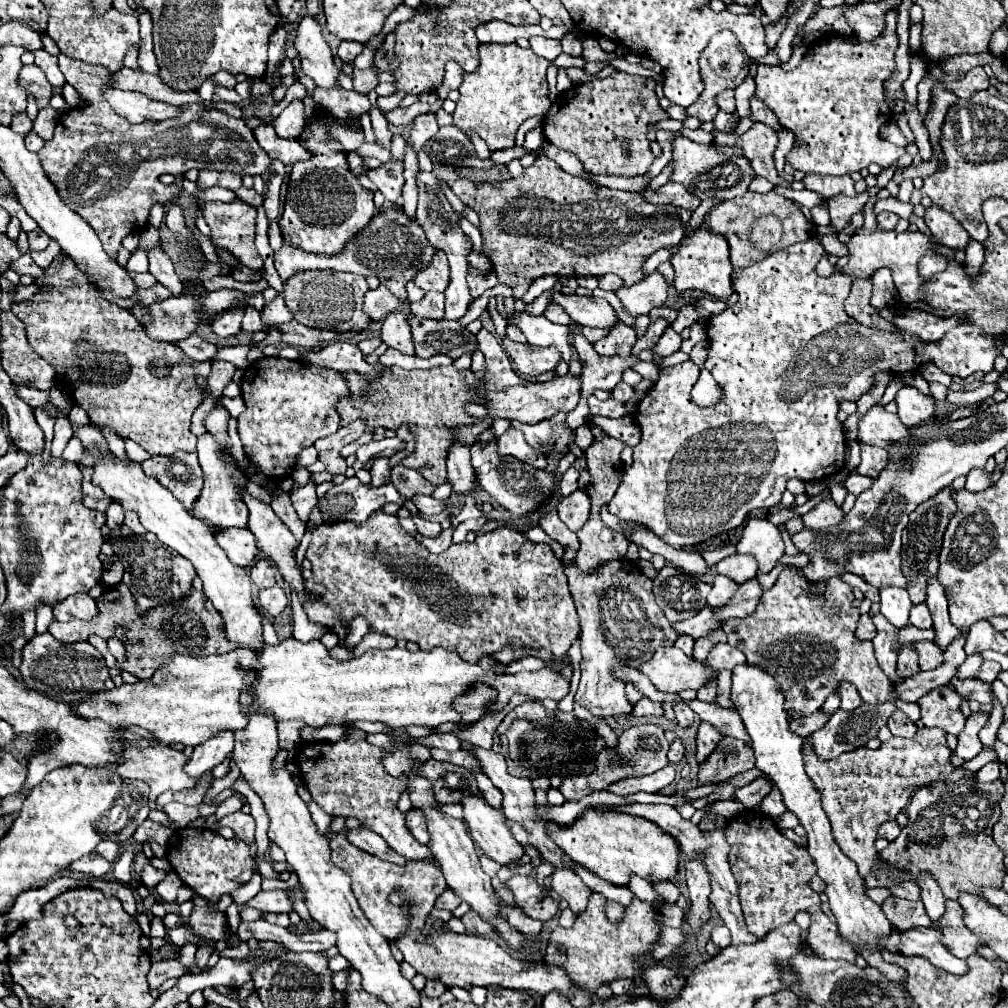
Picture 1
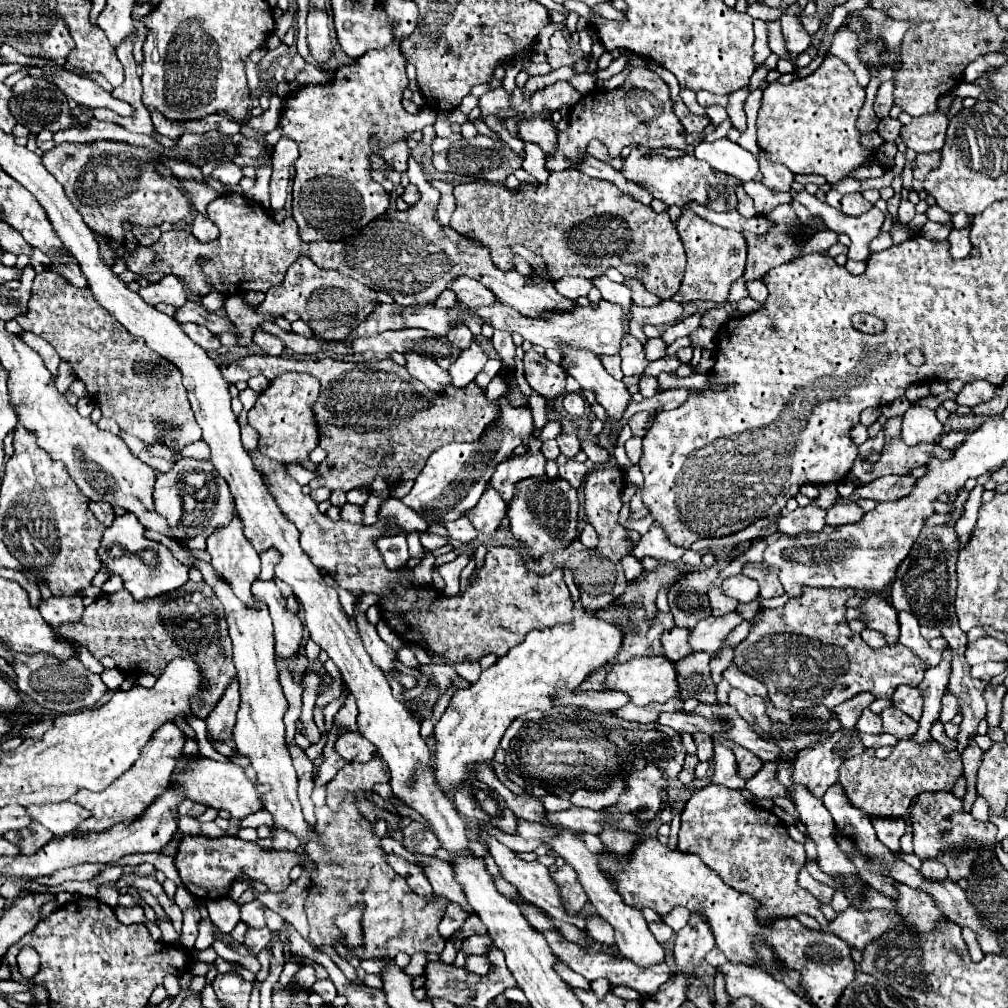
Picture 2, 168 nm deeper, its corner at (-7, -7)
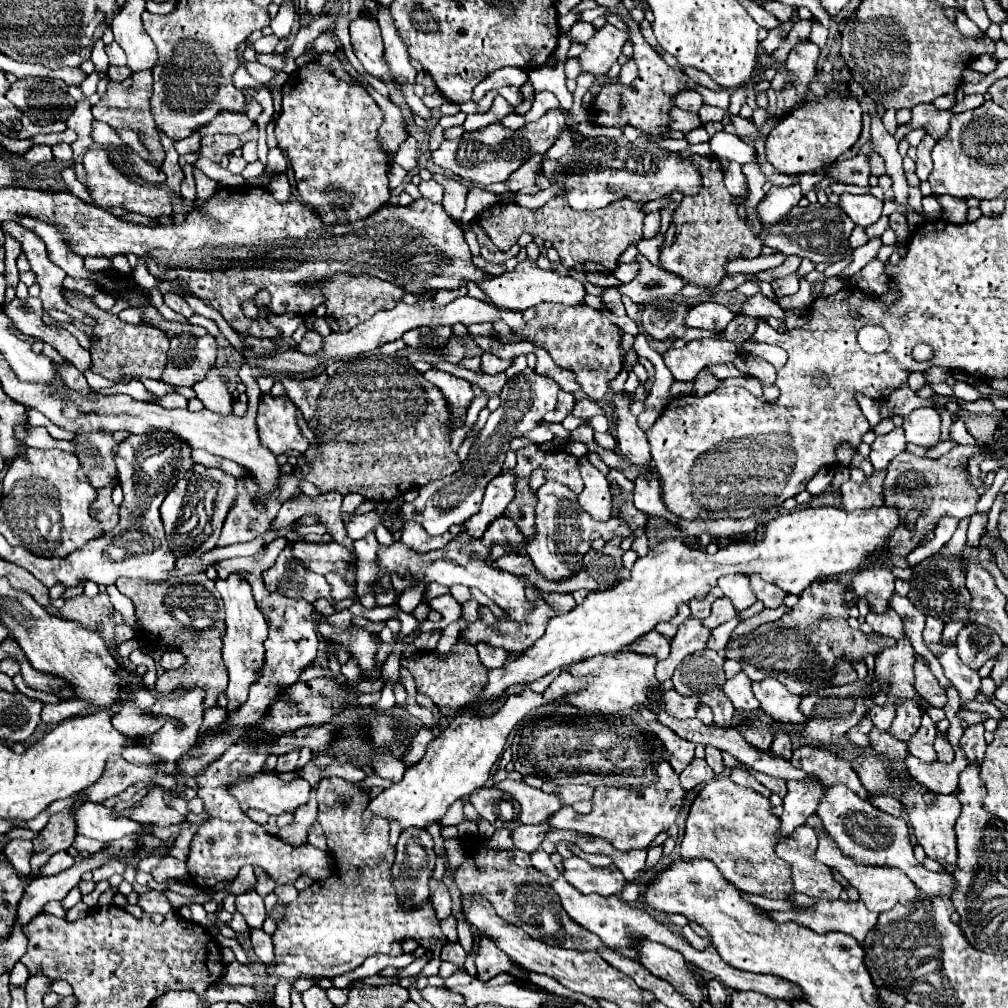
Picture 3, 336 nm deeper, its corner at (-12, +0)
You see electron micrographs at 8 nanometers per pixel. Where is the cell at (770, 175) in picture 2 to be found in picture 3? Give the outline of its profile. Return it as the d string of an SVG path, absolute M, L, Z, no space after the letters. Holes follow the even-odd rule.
M772 186L768 190L768 194L762 198L762 202L756 206L758 212L758 220L766 226L778 224L784 220L784 216L788 216L788 212L800 202L802 194L800 194L800 186Z

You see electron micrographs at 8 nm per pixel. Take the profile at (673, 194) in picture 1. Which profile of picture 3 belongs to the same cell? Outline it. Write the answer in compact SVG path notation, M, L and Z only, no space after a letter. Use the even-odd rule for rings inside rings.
M810 204L808 208L800 208L796 206L780 224L776 224L776 228L768 228L768 232L762 230L762 242L778 252L782 252L784 256L800 256L800 258L808 258L814 264L826 262L826 264L834 264L844 260L846 256L850 256L850 234L854 230L854 222L842 212L840 206L836 204Z

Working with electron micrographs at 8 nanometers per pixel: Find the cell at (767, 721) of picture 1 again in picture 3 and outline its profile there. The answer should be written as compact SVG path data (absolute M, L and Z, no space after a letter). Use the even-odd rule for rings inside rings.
M738 672L734 678L726 680L722 690L736 710L746 710L746 712L758 710L758 700L756 700L750 680L748 680L748 676L744 676L744 672Z

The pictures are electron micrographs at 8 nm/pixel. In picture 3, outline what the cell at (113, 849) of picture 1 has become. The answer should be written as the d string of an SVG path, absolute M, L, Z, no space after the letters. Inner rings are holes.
M58 852L52 856L52 860L48 860L48 864L44 864L44 870L40 876L50 876L56 872L62 872L64 868L70 868L74 864L74 858L68 856L66 852Z

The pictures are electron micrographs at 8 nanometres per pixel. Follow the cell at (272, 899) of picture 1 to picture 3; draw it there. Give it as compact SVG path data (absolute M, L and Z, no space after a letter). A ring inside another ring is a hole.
M256 890L236 896L236 910L246 918L250 928L262 928L266 920L266 910L264 910L264 900L262 896L258 896Z

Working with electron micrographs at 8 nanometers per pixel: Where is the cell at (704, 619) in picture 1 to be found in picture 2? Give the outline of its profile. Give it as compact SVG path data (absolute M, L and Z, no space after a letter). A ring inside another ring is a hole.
M675 627L667 633L663 633L663 637L661 637L661 643L663 643L663 649L665 649L663 655L671 661L679 661L681 657L689 655L693 651L691 645L689 645L689 633L691 631L685 629L685 627Z

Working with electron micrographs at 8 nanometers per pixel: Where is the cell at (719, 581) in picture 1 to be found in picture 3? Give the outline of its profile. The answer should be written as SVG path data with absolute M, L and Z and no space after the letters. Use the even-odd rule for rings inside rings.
M724 596L724 598L714 600L714 604L712 604L712 614L710 614L708 618L704 618L702 624L704 624L706 628L714 630L716 626L720 626L720 624L724 624L724 622L728 622L728 620L732 620L732 618L736 618L736 610L732 608L732 602Z

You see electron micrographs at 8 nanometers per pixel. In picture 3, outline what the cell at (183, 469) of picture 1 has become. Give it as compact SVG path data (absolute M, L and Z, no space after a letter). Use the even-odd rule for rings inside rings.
M196 464L184 476L184 480L178 480L178 484L170 490L160 506L160 518L164 524L168 548L172 550L174 558L202 556L216 546L224 516L228 514L228 508L232 508L234 496L236 478L222 470L210 470L202 464Z

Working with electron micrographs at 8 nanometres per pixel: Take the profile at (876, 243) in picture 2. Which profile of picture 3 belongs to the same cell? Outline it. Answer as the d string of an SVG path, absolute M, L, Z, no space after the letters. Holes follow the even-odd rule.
M870 238L868 244L856 248L850 266L846 266L846 268L840 272L840 278L842 278L842 276L844 276L844 278L852 278L854 274L858 274L858 272L860 272L860 270L862 270L862 268L872 260L872 258L876 258L880 246L882 246L880 238Z

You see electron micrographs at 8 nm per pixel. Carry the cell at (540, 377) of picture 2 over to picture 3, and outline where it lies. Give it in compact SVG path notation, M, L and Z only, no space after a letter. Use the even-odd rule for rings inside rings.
M560 390L560 396L558 396L558 404L552 412L548 412L544 416L544 422L562 422L574 408L574 396L570 392L564 392Z

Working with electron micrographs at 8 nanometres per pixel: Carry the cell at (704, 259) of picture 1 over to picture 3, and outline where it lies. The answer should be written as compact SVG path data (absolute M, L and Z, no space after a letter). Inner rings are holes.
M694 156L696 168L702 174L702 190L696 196L684 196L680 206L672 214L676 226L676 242L662 250L662 268L682 276L688 284L698 284L708 290L720 284L724 278L724 264L728 254L742 258L760 256L762 242L756 238L748 224L736 216L734 196L724 186L724 172L714 156Z

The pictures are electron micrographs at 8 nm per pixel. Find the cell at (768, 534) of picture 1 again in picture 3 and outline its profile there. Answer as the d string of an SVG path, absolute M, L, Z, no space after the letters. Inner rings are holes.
M760 576L750 578L750 588L752 588L756 600L760 600L764 604L764 608L778 608L786 598L784 590L776 588L774 584L768 584L768 582L760 580Z

